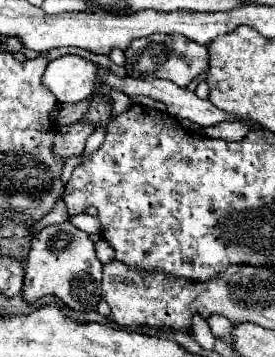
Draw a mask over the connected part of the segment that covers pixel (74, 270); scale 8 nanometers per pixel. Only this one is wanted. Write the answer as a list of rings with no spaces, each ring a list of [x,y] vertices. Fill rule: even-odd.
[[[69,221],[45,227],[31,241],[21,297],[31,305],[45,295],[59,297],[73,311],[97,309],[101,301],[101,261],[95,255],[95,245],[85,231],[79,231]]]

